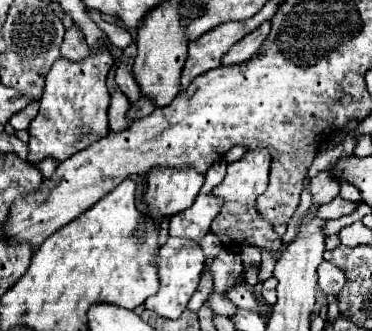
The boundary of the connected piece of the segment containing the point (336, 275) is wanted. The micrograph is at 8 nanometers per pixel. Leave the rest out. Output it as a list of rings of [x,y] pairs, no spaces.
[[[323,261],[323,265],[319,265],[317,273],[319,273],[319,289],[323,293],[335,293],[337,295],[341,291],[341,287],[345,285],[345,281],[347,281],[345,273],[341,269],[333,267],[327,261]]]

